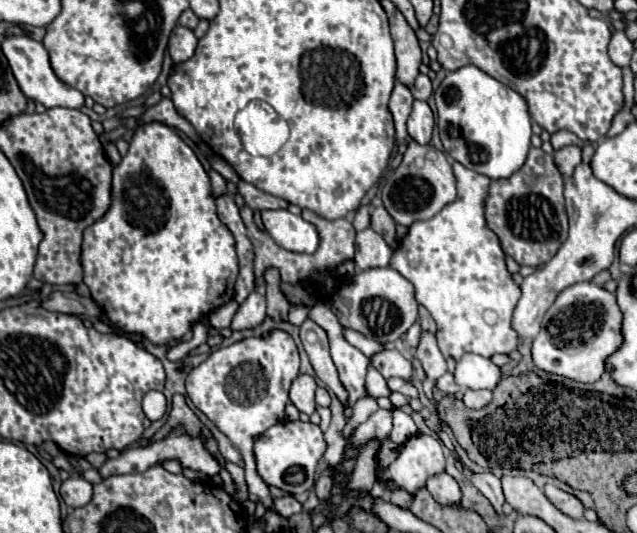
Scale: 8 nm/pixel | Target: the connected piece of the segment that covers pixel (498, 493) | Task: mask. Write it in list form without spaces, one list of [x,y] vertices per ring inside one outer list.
[[[472,471],[472,475],[468,477],[480,491],[482,495],[492,503],[494,511],[498,515],[502,515],[502,505],[504,505],[504,495],[502,495],[502,487],[500,487],[500,479],[494,475],[494,473],[476,473]]]

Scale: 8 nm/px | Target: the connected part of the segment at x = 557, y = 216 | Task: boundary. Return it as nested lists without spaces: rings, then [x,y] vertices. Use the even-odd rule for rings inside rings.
[[[530,147],[528,159],[520,171],[508,179],[492,181],[486,199],[486,223],[504,239],[504,253],[514,255],[520,265],[544,265],[568,237],[568,215],[564,209],[564,179],[556,169],[552,155]]]

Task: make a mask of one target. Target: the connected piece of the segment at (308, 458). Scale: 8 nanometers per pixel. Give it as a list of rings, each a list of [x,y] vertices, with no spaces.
[[[280,421],[274,427],[270,427],[266,433],[256,437],[254,441],[254,455],[260,477],[278,489],[284,489],[292,495],[310,491],[314,487],[316,477],[316,449],[326,449],[322,429],[312,423],[302,421]]]

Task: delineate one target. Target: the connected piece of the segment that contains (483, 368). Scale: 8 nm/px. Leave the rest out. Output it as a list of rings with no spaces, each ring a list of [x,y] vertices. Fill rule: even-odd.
[[[466,353],[454,371],[454,379],[462,389],[496,389],[502,379],[502,369],[490,359]]]

